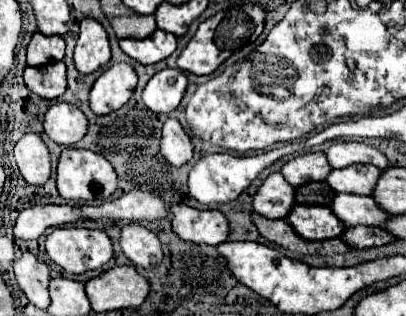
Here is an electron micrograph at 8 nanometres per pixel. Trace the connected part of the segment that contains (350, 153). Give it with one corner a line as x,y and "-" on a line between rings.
338,141
326,149
326,157
334,169
342,169
354,163
372,163
380,169
390,167
388,159
378,149
362,141

